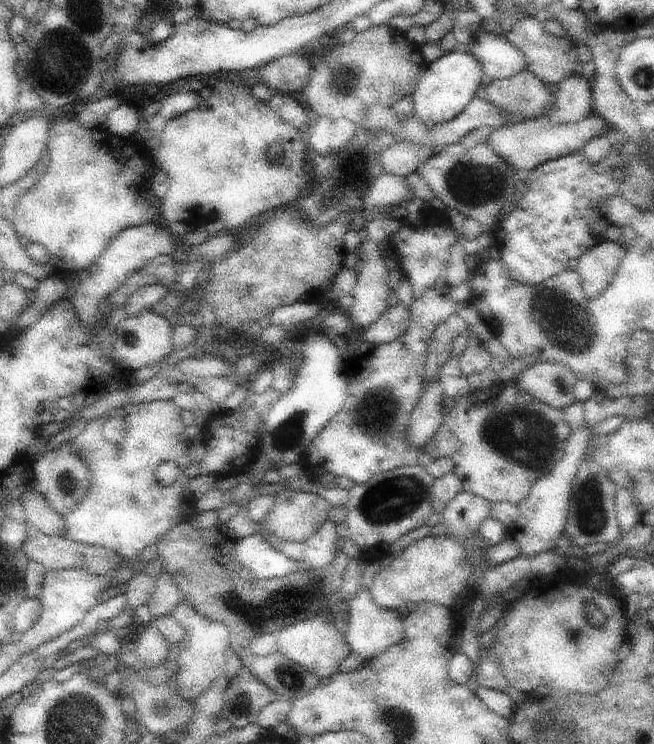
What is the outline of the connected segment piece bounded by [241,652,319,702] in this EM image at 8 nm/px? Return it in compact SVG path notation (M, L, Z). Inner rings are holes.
M273 652L269 656L245 654L241 658L241 664L259 682L263 682L277 696L283 696L289 702L311 694L319 686L319 678L313 672L283 656L281 652Z

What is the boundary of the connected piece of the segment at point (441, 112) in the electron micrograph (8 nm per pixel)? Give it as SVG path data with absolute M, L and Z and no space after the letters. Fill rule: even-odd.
M465 48L445 54L445 56L437 58L435 62L431 62L427 66L425 74L419 76L419 82L415 84L415 90L411 94L415 116L419 118L419 124L433 128L437 124L451 122L453 118L457 118L477 96L483 94L481 78L483 78L481 62L473 54L469 54Z

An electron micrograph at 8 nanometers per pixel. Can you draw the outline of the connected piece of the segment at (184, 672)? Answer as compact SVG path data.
M185 600L179 604L179 608L173 612L175 620L187 630L187 646L185 650L179 652L179 658L177 658L177 680L175 680L175 686L177 686L177 694L185 700L185 702L191 702L195 706L195 700L207 692L207 688L219 678L219 674L225 674L225 650L231 648L231 638L229 638L229 632L227 628L221 624L221 622L213 622L213 620L207 620L203 616L199 616Z

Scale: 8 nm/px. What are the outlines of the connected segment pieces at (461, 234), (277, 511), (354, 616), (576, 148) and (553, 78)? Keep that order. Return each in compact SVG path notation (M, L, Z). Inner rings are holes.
M463 220L461 230L457 232L457 240L451 246L451 260L449 260L449 268L447 268L447 284L451 288L459 286L469 276L469 272L471 272L469 266L467 266L467 254L465 254L461 244L465 240L475 240L483 232L485 232L485 228L479 226L477 220ZM459 238L463 238L463 242L459 242Z
M281 490L261 528L279 540L305 544L323 526L329 510L331 504L317 494Z
M363 584L359 586L353 600L347 602L347 608L349 608L349 626L347 626L347 632L345 632L345 642L353 652L357 652L363 658L363 662L367 662L375 656L381 656L391 646L397 646L397 644L403 642L403 634L405 634L403 618L397 614L397 610L379 608L371 600L369 590Z
M593 114L591 118L585 118L579 124L555 124L549 120L541 120L541 116L539 116L535 120L523 120L513 126L493 130L491 136L487 138L485 146L493 146L495 154L499 154L499 158L505 158L517 172L521 172L525 176L527 172L531 172L533 168L537 168L545 162L551 162L555 158L563 158L563 156L569 156L575 152L583 152L587 142L601 136L605 130L607 130L607 122L597 114Z
M519 18L513 28L505 34L507 42L511 42L515 48L519 48L527 60L527 70L531 70L545 86L555 88L563 78L571 76L577 70L577 46L569 40L569 36L553 36L545 32L543 22L535 18Z

